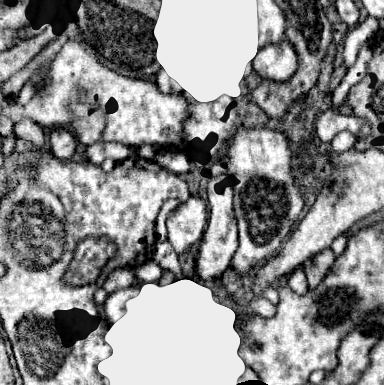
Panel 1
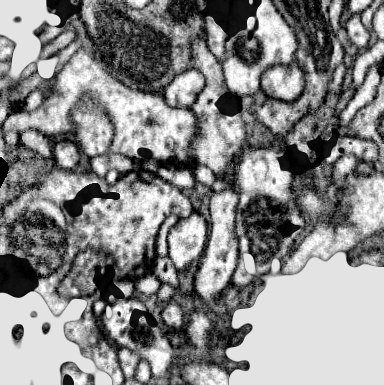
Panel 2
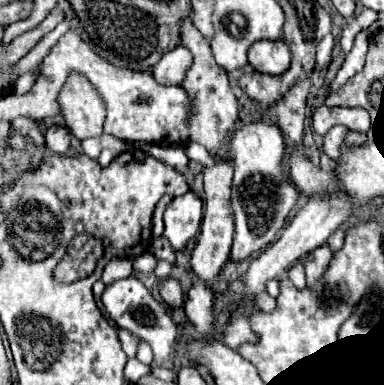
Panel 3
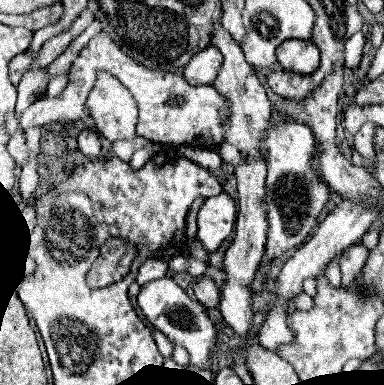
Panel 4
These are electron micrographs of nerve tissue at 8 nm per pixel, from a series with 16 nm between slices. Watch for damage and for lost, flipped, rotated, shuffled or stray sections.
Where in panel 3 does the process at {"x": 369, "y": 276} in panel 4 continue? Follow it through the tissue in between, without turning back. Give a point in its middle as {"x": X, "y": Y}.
{"x": 303, "y": 329}

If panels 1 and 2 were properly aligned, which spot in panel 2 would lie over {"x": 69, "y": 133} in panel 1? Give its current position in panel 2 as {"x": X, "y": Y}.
{"x": 74, "y": 143}

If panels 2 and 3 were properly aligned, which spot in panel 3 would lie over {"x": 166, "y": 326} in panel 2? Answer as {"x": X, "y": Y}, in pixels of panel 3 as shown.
{"x": 166, "y": 304}

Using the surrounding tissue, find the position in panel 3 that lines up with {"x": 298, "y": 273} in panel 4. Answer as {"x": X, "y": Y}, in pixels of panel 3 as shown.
{"x": 263, "y": 275}

